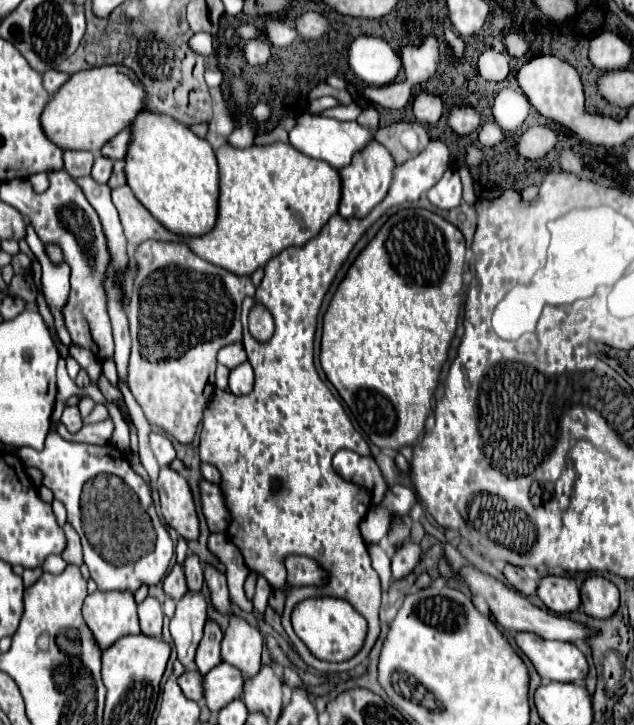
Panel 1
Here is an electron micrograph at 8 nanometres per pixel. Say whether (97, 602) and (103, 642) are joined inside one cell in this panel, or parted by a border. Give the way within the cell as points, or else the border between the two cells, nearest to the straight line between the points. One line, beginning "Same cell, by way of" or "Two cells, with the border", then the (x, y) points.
Same cell, by way of (99, 621)

